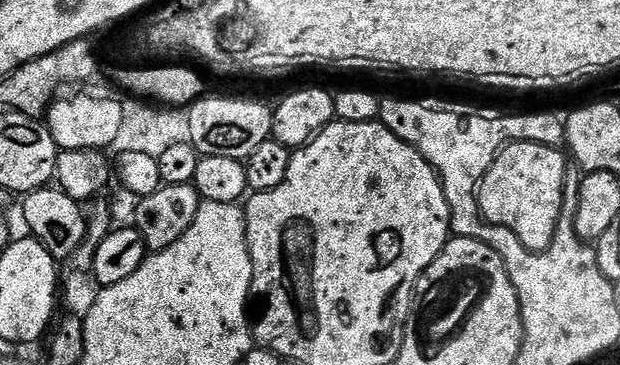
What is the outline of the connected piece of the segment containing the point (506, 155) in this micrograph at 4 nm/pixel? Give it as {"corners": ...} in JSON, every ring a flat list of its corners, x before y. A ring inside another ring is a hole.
{"corners":[[517,140,505,144,479,184,479,212,493,225,514,232,531,252,543,252,555,240,563,216,566,155,544,141]]}

